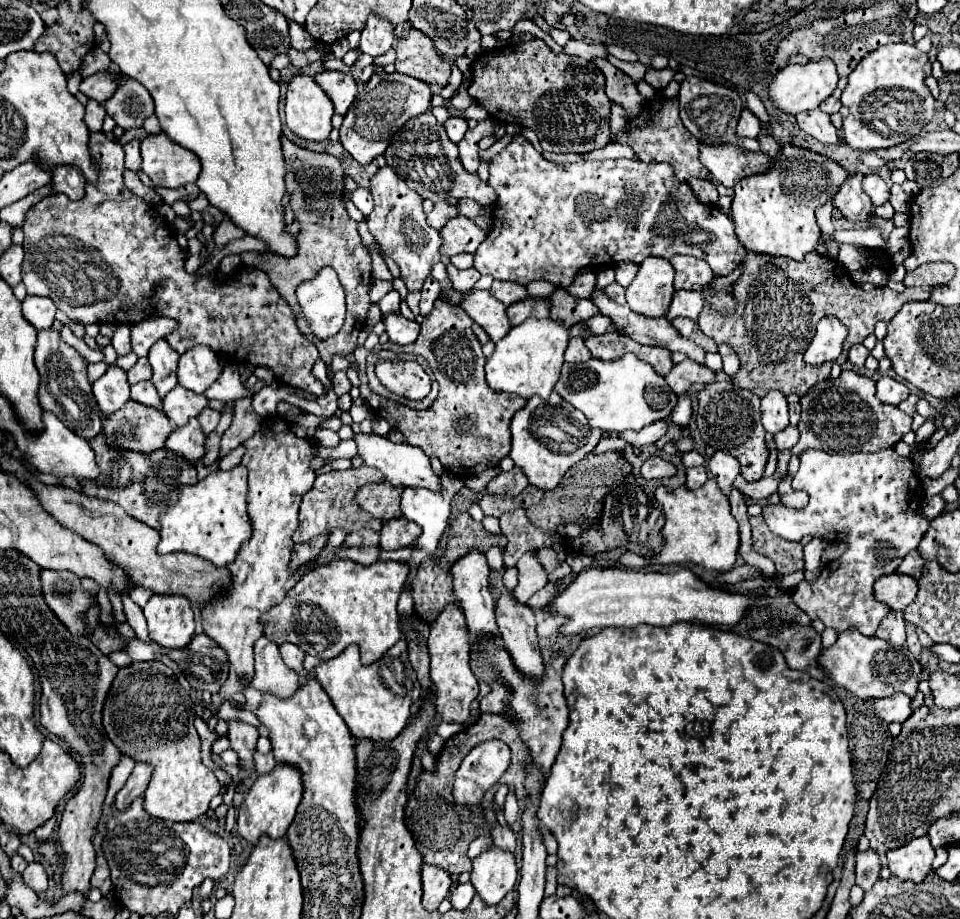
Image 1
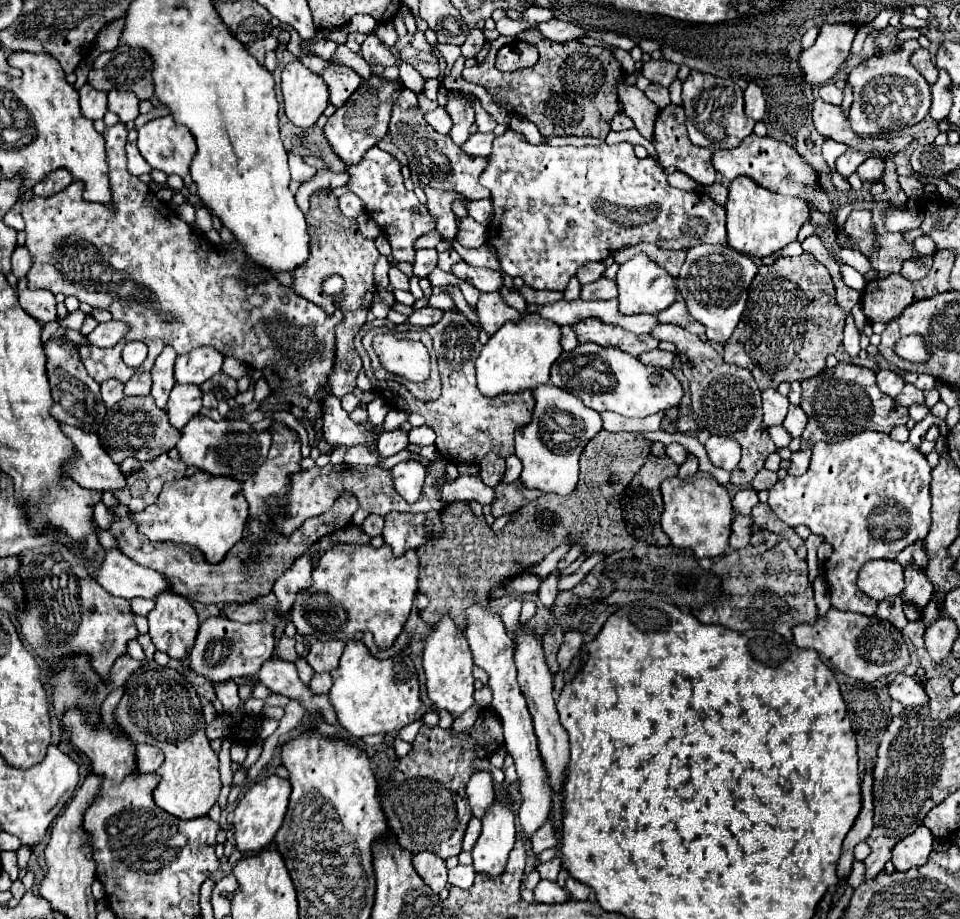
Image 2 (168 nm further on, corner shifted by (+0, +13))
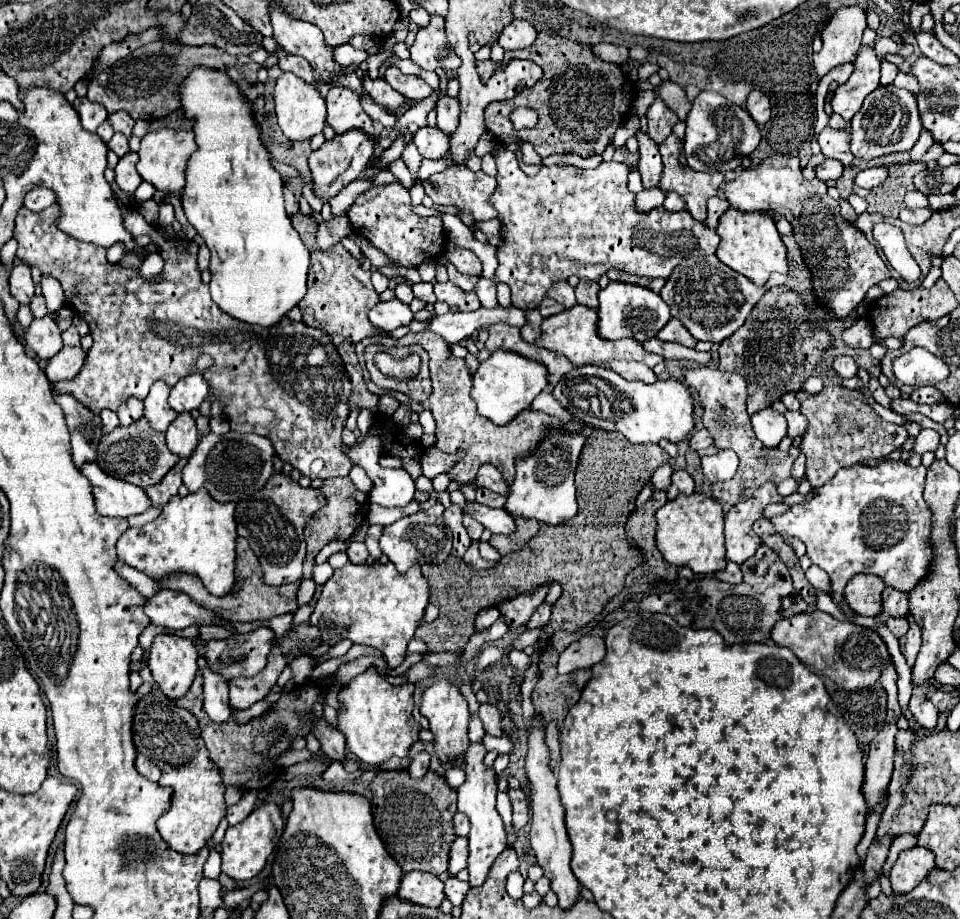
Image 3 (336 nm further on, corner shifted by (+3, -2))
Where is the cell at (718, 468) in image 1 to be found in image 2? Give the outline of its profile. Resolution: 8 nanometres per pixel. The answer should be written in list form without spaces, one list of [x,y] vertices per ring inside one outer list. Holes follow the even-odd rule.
[[[719,435],[709,437],[709,441],[705,443],[705,449],[707,449],[711,463],[715,467],[721,467],[721,469],[727,469],[727,471],[733,471],[737,467],[739,459],[741,459],[739,443],[725,439],[725,437],[719,437]]]

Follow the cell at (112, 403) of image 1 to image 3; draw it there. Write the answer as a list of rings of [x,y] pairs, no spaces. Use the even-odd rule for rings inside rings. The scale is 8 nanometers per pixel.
[[[104,410],[102,414],[100,414],[100,418],[102,418],[102,434],[110,434],[116,426],[118,426],[118,416],[116,416],[116,412],[108,412],[108,410]]]

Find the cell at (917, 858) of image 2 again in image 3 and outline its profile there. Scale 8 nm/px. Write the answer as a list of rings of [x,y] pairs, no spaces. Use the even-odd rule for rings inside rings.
[[[914,846],[912,850],[902,852],[890,870],[894,894],[912,892],[924,878],[928,878],[932,870],[936,870],[936,862],[934,854],[928,852],[928,848]]]

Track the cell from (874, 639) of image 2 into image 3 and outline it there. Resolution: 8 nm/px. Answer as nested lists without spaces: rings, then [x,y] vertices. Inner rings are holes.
[[[820,610],[802,612],[776,622],[770,632],[770,638],[778,646],[790,648],[802,664],[810,666],[812,672],[828,676],[846,690],[874,686],[874,682],[880,678],[880,672],[886,668],[886,662],[890,660],[888,648],[876,630],[836,620]]]

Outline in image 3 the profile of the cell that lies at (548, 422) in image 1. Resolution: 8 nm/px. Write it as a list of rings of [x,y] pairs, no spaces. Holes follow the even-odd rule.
[[[558,432],[548,436],[540,448],[516,462],[516,480],[510,486],[504,510],[514,518],[534,518],[542,524],[566,524],[576,516],[576,488],[574,470],[578,464],[580,450],[584,446],[582,434]]]

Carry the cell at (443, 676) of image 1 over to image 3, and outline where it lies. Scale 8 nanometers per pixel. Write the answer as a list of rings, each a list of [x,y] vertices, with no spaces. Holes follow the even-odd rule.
[[[448,680],[434,682],[422,696],[420,714],[430,722],[430,732],[434,734],[434,750],[440,760],[440,764],[450,764],[458,758],[458,754],[464,754],[468,750],[468,704],[464,696],[460,694],[458,686],[452,686]]]

